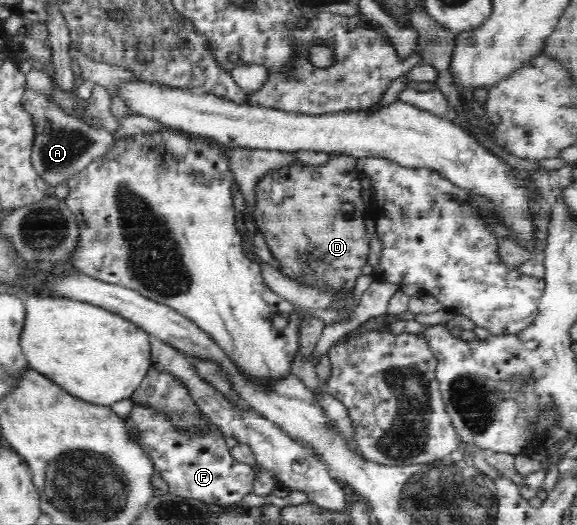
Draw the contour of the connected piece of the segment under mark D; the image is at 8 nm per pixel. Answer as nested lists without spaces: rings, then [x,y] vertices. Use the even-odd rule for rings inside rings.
[[[341,153],[316,167],[295,163],[267,174],[254,188],[257,227],[267,237],[267,245],[273,257],[279,259],[283,274],[293,277],[298,285],[333,292],[335,299],[351,297],[369,255],[371,236],[361,215],[364,202],[357,161]],[[343,203],[351,203],[353,211],[343,213]]]

